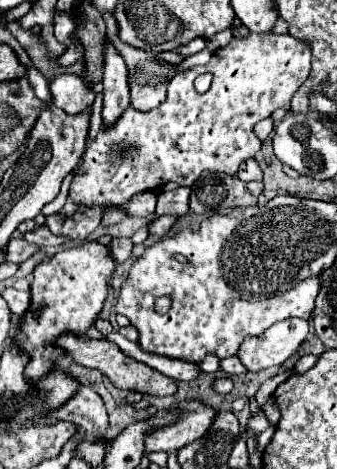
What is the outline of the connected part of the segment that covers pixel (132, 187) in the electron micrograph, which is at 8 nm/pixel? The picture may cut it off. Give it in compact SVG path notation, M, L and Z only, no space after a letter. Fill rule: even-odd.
M250 33L242 39L232 39L226 47L212 53L210 63L204 67L194 67L186 73L178 73L168 83L168 99L150 111L136 111L128 107L112 127L100 127L94 141L88 143L80 167L74 173L68 199L58 211L62 217L72 217L80 207L120 207L128 203L134 195L156 189L166 183L192 185L202 171L220 171L226 175L236 175L240 163L254 157L260 151L262 141L254 135L254 125L272 115L274 109L290 109L292 95L302 87L310 75L312 49L308 41L296 39L294 35L256 35ZM210 71L214 75L212 87L206 93L196 93L194 79Z

